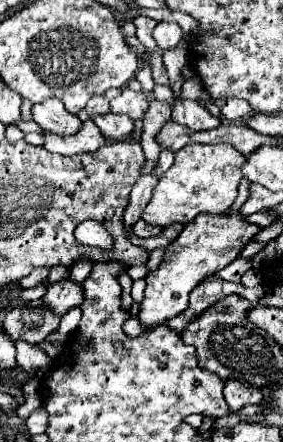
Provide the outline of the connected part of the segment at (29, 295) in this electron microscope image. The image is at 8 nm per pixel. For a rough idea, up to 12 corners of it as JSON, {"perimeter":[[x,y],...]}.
{"perimeter":[[48,283],[34,289],[20,289],[22,303],[36,301],[46,291]]}

